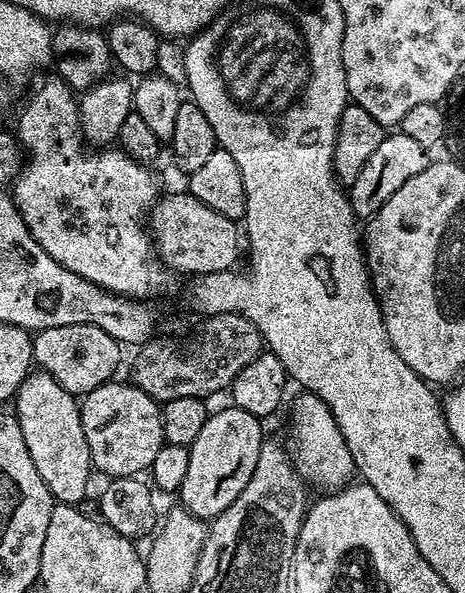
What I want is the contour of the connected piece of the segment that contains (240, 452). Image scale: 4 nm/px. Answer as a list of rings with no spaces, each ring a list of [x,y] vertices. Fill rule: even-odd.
[[[232,406],[221,408],[218,412],[217,409],[210,411],[207,422],[203,422],[203,430],[199,430],[199,438],[195,438],[195,442],[188,447],[189,462],[179,493],[180,507],[187,509],[192,516],[209,522],[223,514],[223,510],[227,510],[227,506],[231,506],[231,502],[235,502],[235,498],[243,494],[243,486],[247,486],[247,482],[251,482],[251,474],[255,474],[255,462],[259,462],[263,443],[261,424],[262,421],[255,414],[247,414],[247,410]]]

